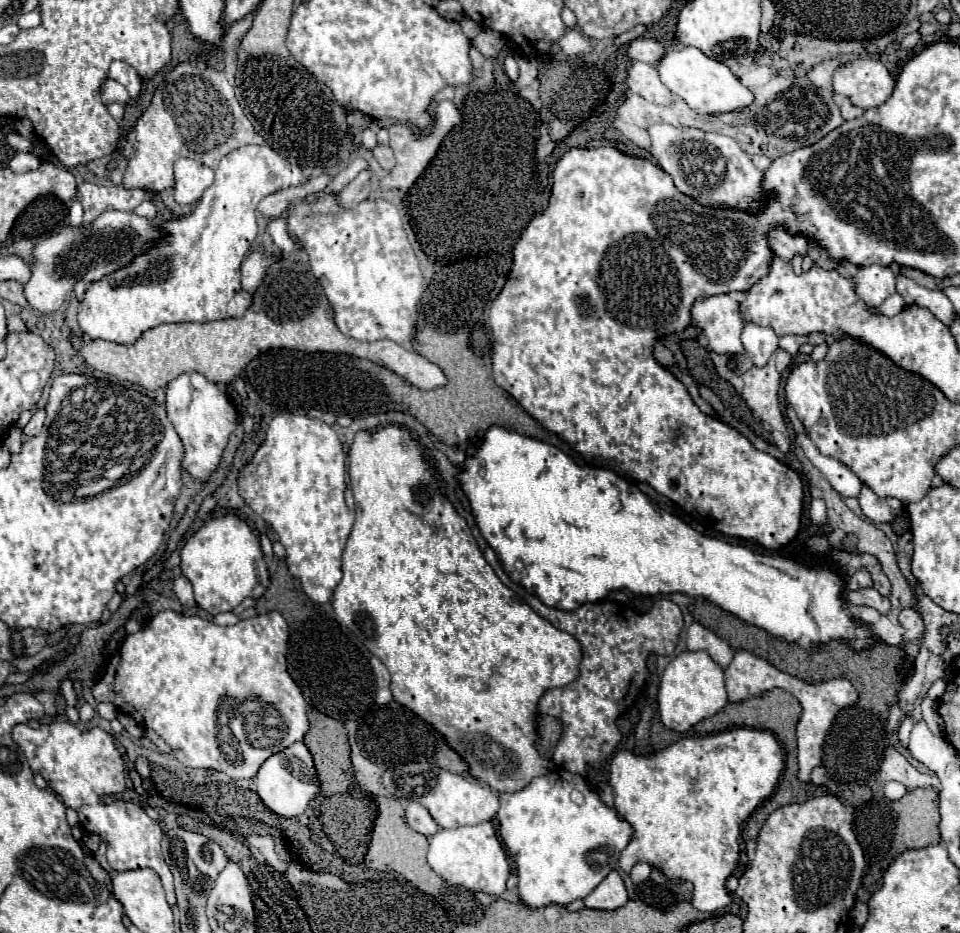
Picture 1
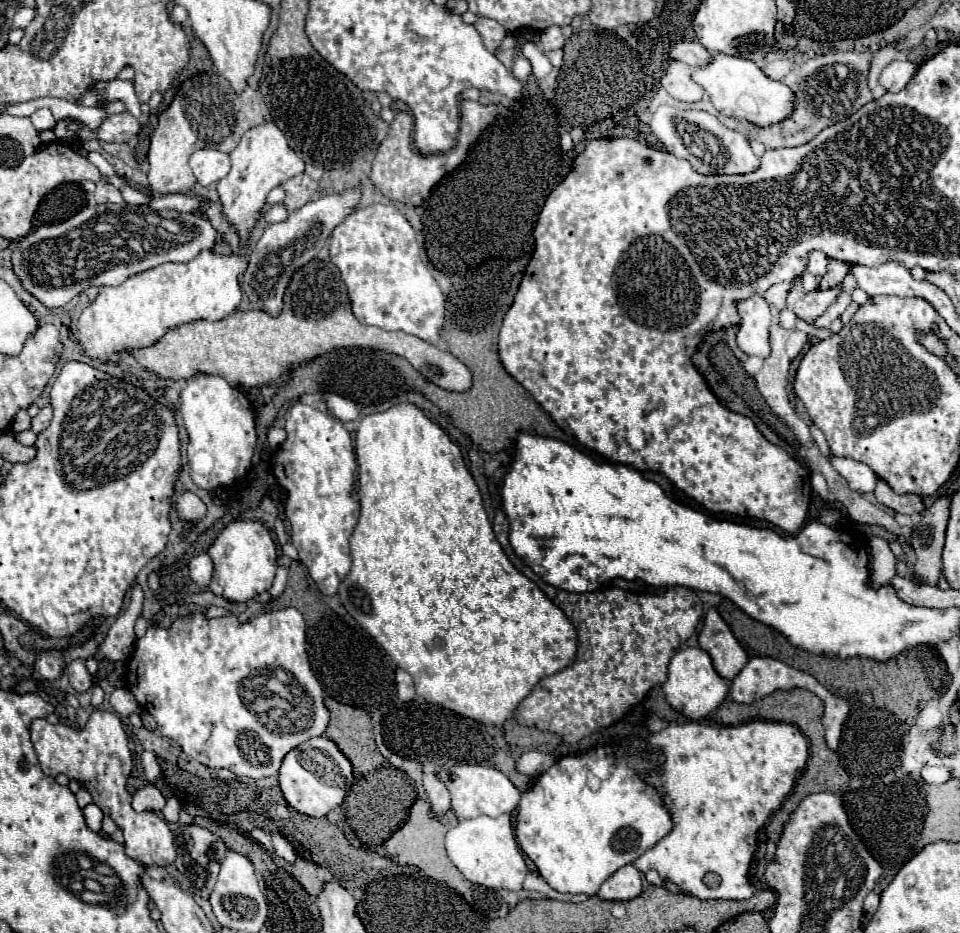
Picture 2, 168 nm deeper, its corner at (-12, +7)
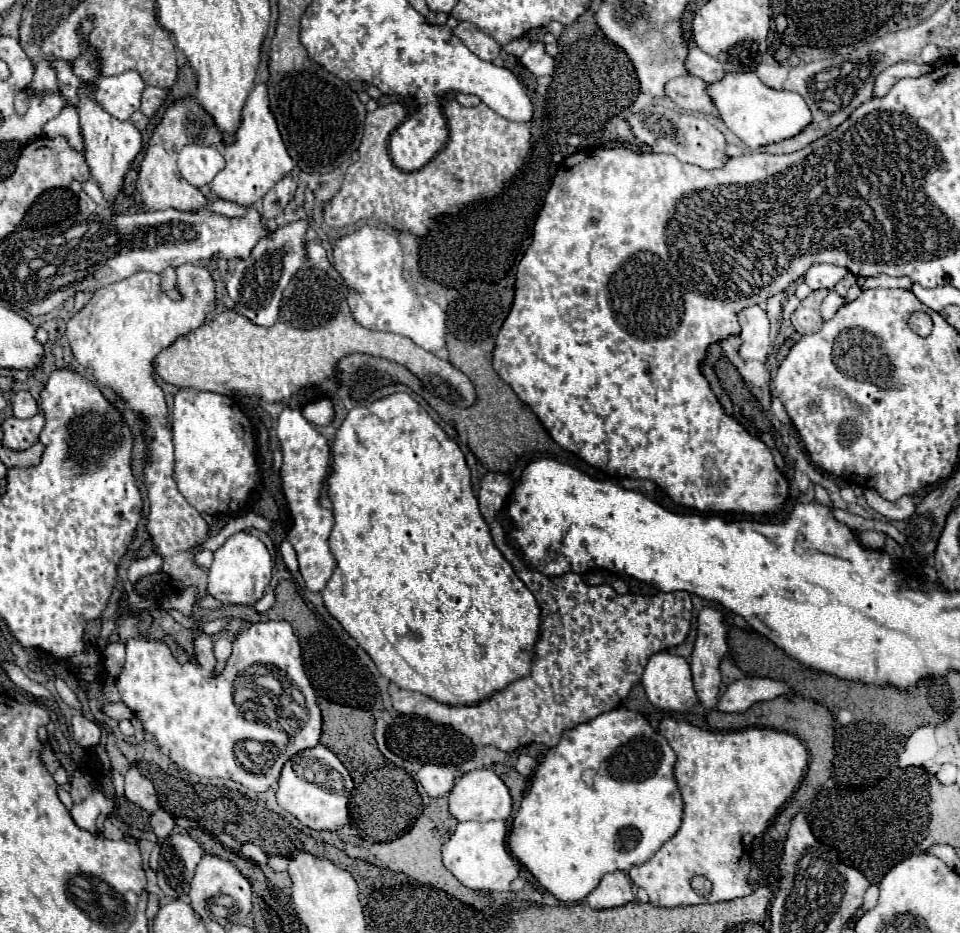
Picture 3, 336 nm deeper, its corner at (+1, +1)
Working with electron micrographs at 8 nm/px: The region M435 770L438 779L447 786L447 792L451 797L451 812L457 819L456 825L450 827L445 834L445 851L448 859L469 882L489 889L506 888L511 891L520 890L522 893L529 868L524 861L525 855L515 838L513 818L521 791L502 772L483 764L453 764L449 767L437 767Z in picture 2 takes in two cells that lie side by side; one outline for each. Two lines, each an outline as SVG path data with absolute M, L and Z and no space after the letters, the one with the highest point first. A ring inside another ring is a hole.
M453 764L435 768L437 777L447 786L451 797L451 812L457 821L478 816L497 817L501 814L514 814L520 800L521 791L502 772L483 764Z
M505 813L497 817L482 815L457 821L445 834L445 851L448 859L469 882L489 889L506 888L523 892L529 868L515 838L513 814Z

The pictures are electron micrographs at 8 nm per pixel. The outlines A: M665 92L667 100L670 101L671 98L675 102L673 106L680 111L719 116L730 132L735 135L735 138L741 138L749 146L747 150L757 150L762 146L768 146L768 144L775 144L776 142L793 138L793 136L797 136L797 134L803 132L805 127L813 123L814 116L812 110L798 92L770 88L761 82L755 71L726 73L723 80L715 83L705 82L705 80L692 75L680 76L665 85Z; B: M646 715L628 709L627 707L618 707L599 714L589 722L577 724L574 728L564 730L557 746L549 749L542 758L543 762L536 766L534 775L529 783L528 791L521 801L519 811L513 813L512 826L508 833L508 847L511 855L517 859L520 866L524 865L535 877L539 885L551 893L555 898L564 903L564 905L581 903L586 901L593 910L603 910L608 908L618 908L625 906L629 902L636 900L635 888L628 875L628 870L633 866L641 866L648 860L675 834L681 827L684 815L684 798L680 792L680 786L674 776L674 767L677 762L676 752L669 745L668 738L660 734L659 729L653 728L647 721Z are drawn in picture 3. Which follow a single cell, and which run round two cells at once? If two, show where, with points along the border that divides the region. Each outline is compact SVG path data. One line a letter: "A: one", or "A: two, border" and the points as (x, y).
A: two, border (709, 83), (707, 93), (719, 115)
B: two, border (627, 873), (621, 870), (610, 871), (597, 883), (585, 900)

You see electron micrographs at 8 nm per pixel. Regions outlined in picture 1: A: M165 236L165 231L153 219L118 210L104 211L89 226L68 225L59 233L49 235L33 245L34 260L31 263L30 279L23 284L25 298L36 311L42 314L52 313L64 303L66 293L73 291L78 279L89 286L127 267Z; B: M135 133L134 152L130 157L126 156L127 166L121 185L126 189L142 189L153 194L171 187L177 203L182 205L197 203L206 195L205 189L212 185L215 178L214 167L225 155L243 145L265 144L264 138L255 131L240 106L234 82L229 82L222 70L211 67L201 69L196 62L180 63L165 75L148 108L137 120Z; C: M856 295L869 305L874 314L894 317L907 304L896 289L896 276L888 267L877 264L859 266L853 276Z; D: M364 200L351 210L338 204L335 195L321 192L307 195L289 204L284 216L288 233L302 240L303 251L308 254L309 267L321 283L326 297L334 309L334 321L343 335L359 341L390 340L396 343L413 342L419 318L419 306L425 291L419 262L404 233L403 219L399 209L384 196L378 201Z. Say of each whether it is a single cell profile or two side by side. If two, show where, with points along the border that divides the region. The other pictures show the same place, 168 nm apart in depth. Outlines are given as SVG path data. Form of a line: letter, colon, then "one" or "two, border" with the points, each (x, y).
A: one
B: two, border (213, 167), (194, 158), (181, 157), (172, 167), (174, 176), (173, 187)
C: two, border (897, 292), (877, 306), (869, 306)
D: one

